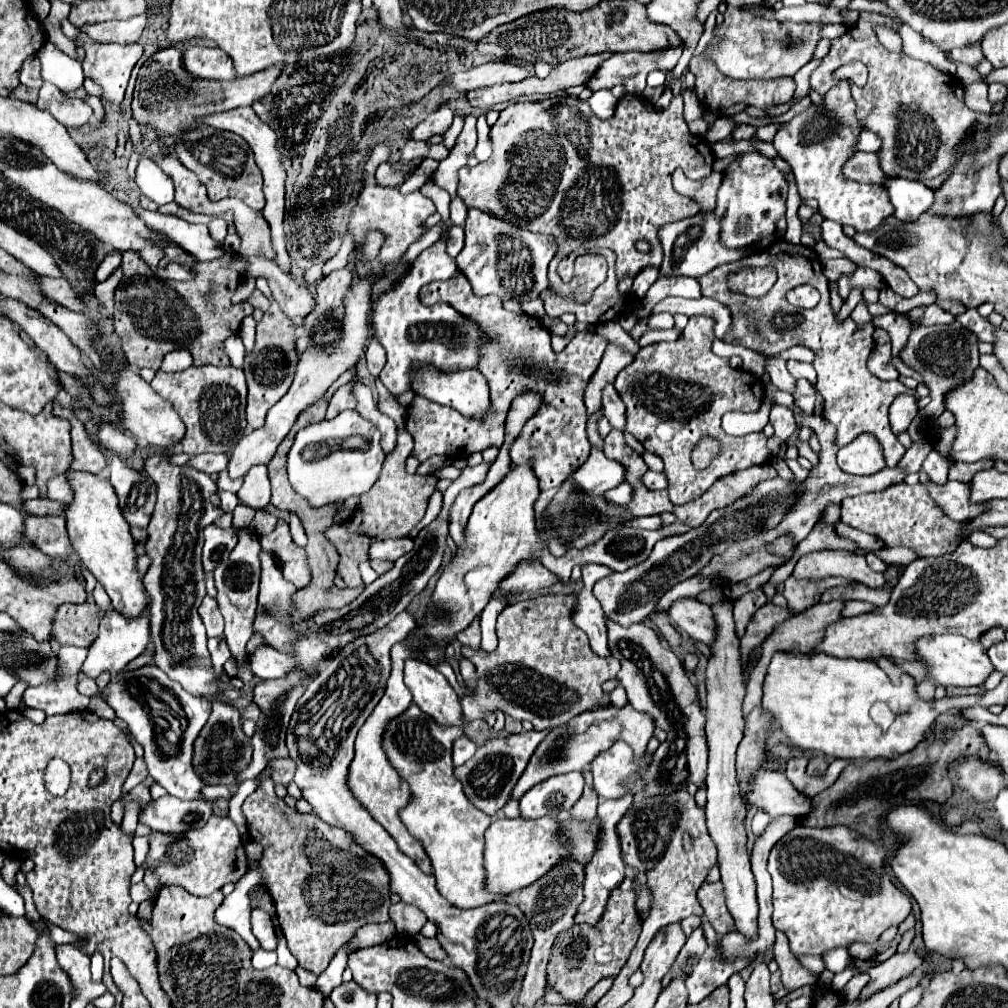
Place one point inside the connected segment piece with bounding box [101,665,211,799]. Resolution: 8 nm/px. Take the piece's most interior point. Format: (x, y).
(165, 719)

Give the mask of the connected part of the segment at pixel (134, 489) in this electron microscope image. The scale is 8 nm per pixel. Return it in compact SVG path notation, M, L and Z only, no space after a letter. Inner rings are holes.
M111 457L109 469L111 469L109 481L119 497L119 507L125 519L131 525L147 527L157 499L155 483L149 477L143 477L141 471L129 467L119 457Z

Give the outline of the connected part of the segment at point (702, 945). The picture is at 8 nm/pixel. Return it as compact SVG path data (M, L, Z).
M697 927L689 937L687 937L687 943L683 945L677 961L673 963L673 969L671 971L679 971L683 969L683 963L689 959L689 957L701 957L707 949L707 941L705 941L705 935L703 935L703 927Z

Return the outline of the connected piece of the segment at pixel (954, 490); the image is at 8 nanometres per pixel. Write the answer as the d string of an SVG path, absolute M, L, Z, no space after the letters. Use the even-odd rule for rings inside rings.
M947 481L945 485L929 483L927 489L929 489L931 497L941 505L941 509L953 521L967 521L967 519L975 517L975 513L979 513L979 509L983 509L983 503L971 505L971 501L967 501L967 497L969 497L967 483L961 483L961 481Z

